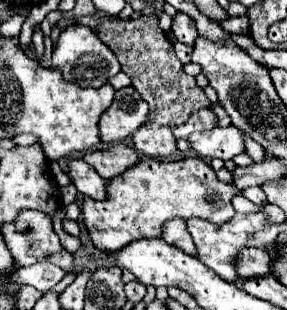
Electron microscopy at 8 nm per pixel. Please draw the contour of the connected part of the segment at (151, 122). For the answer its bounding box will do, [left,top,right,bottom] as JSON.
[97,18,211,158]

